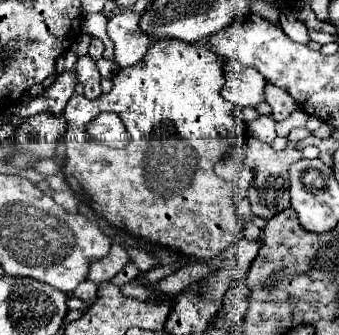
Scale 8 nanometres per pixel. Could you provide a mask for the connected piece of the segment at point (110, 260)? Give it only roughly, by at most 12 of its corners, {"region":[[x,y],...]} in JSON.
{"region":[[122,246],[88,264],[86,280],[112,280],[130,262]]}

